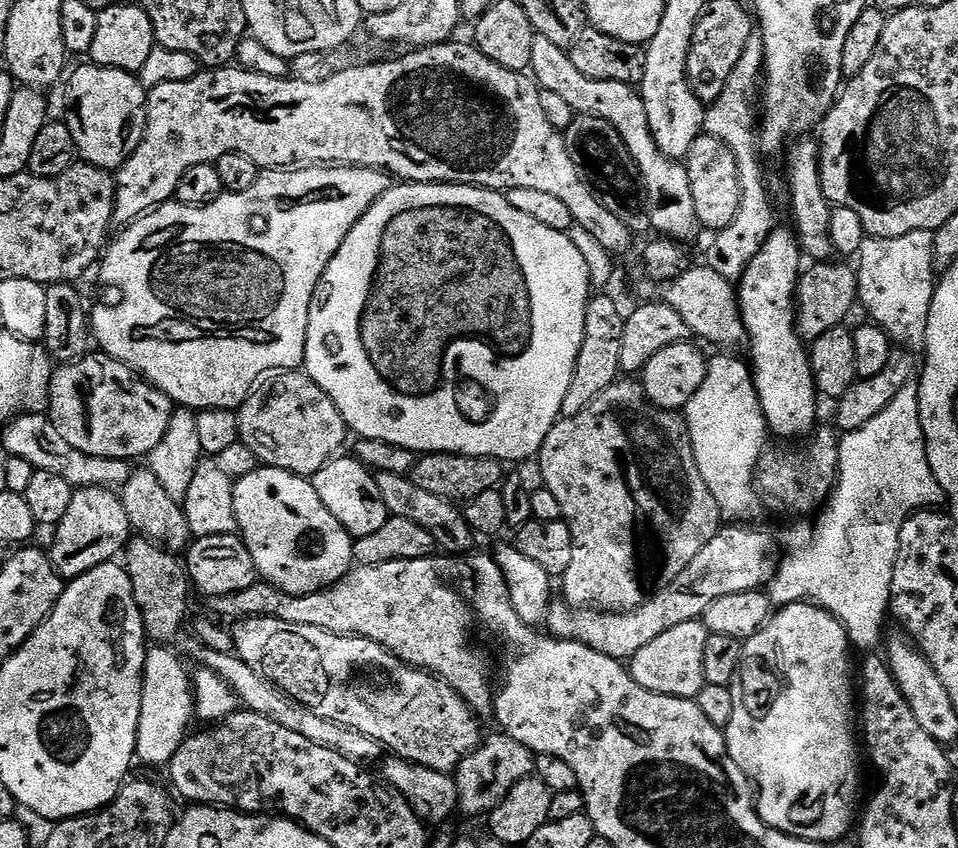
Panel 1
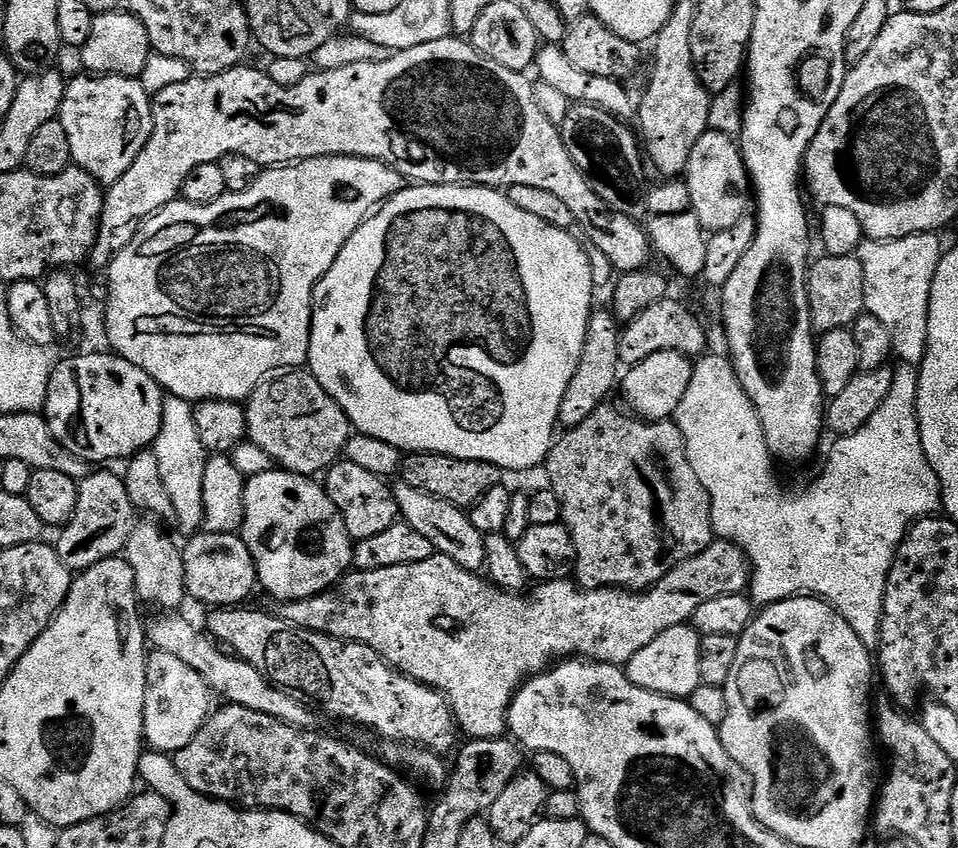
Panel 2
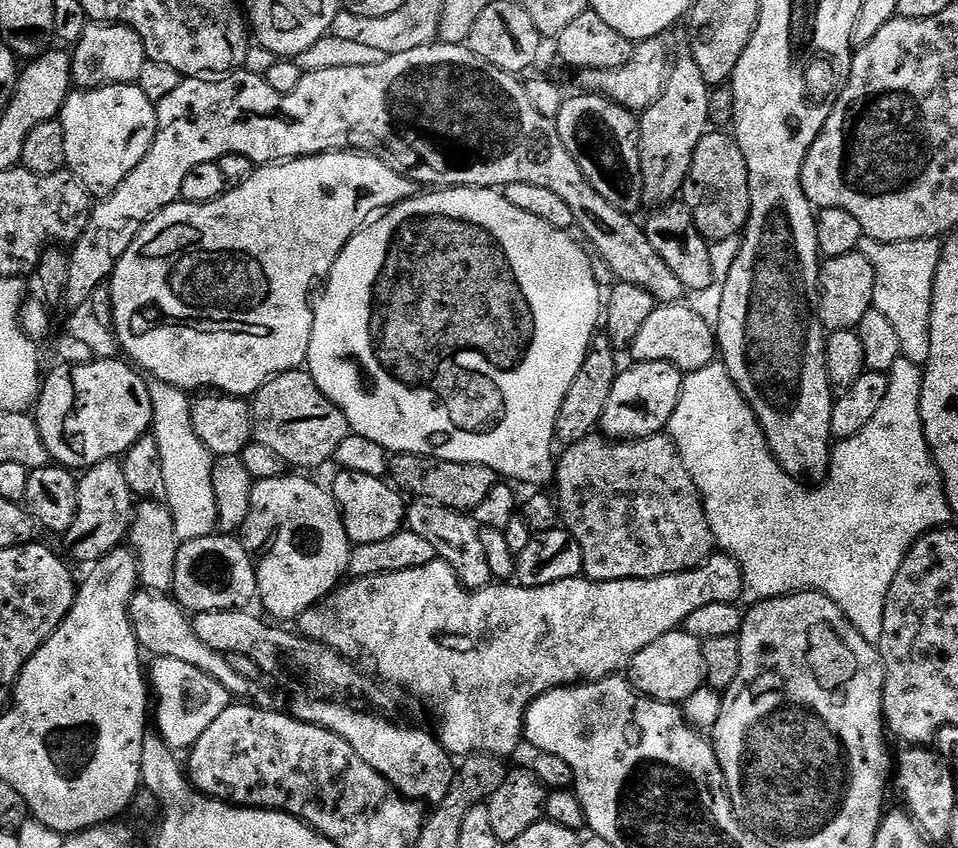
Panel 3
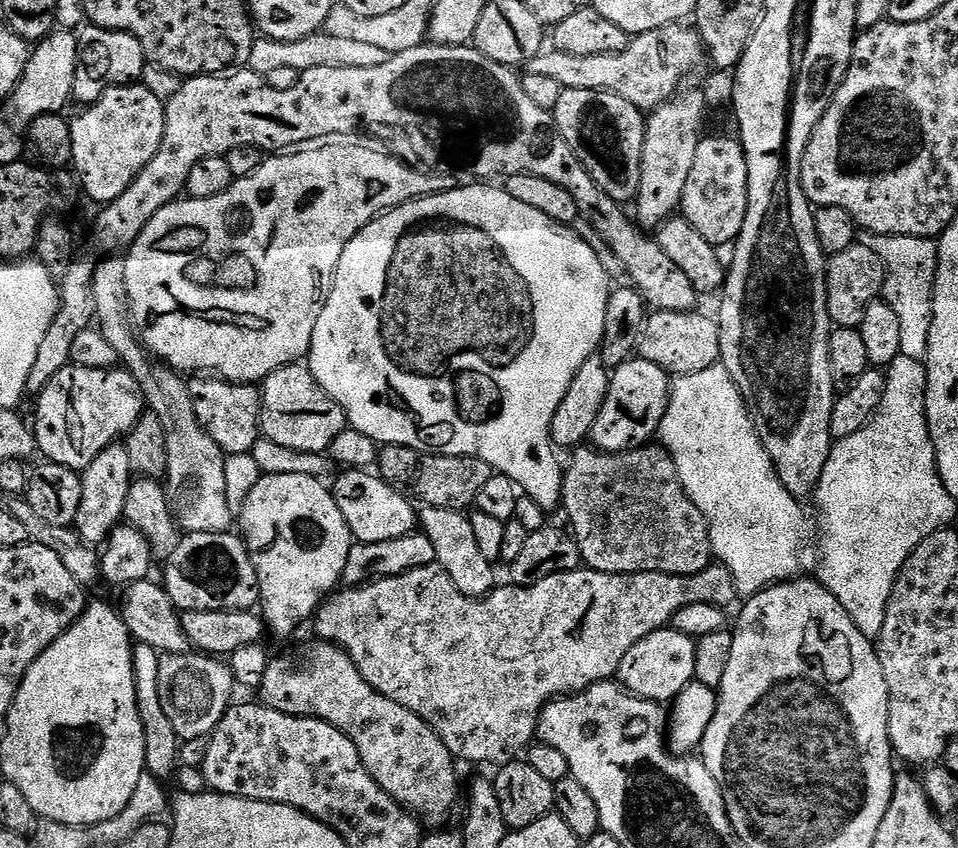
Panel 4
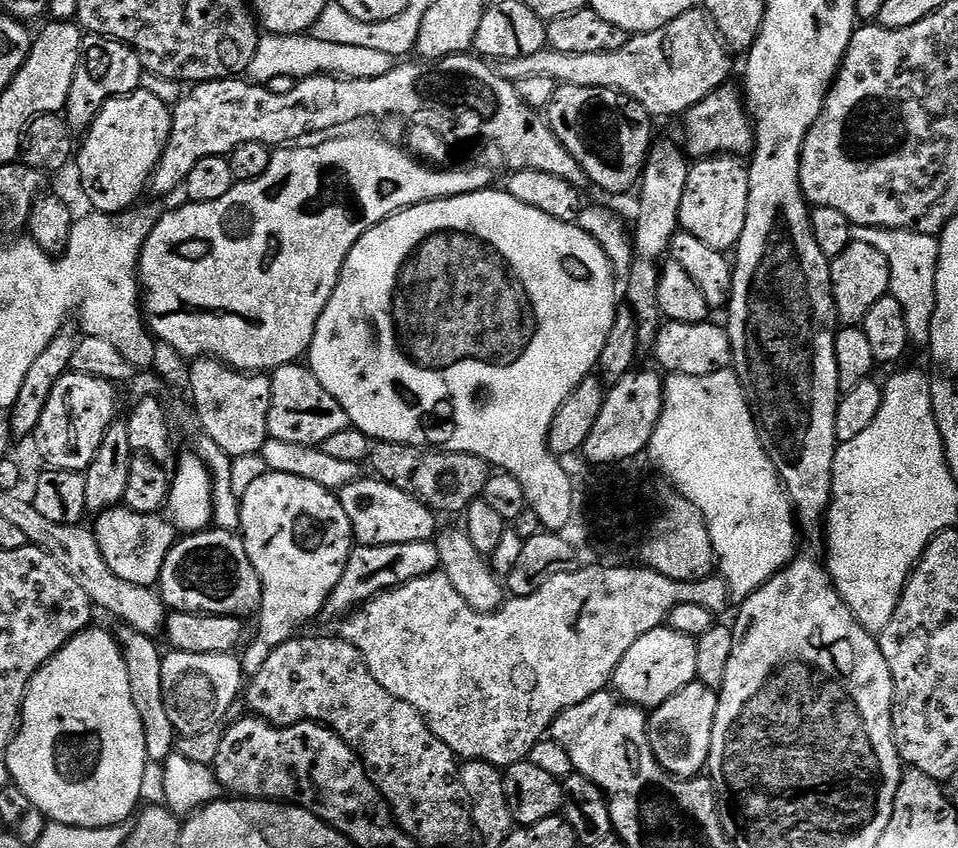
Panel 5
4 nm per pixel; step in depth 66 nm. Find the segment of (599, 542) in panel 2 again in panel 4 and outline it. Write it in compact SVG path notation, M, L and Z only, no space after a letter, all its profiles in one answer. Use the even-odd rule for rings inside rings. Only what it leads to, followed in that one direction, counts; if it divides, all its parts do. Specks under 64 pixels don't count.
M581 446L571 453L572 461L567 461L564 468L564 489L562 490L562 512L572 519L570 531L573 538L576 539L576 545L580 551L581 561L587 567L596 572L605 572L606 574L630 574L631 572L661 572L671 576L689 576L698 574L706 570L708 565L713 563L712 543L710 542L710 530L702 510L694 506L694 502L686 494L682 482L678 478L678 470L672 461L672 455L662 446L645 446L636 448L632 452L597 452L591 446Z

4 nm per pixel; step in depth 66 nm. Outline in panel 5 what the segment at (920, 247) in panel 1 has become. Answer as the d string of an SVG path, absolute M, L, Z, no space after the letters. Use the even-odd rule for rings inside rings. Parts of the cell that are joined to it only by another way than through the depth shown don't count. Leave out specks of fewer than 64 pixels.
M853 227L852 239L874 246L886 254L890 266L889 293L902 306L906 314L906 330L913 345L927 346L930 342L930 326L936 309L936 267L940 261L940 241L936 236L921 232L909 232L907 228L861 228Z

